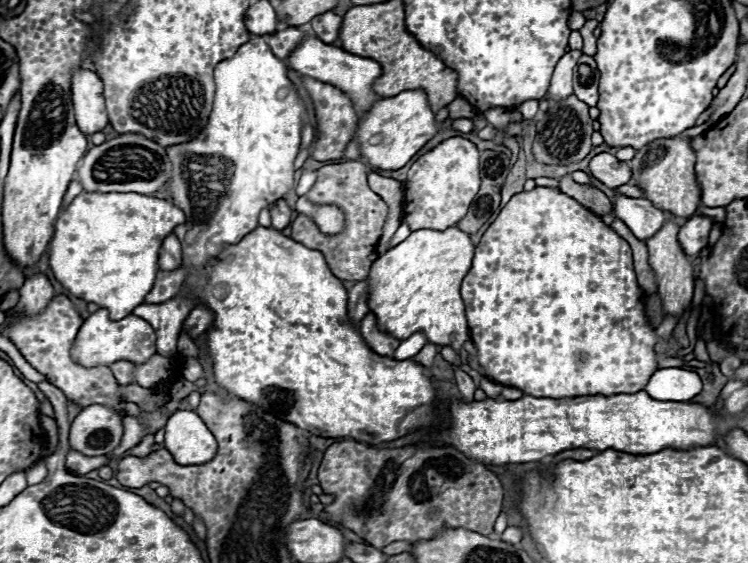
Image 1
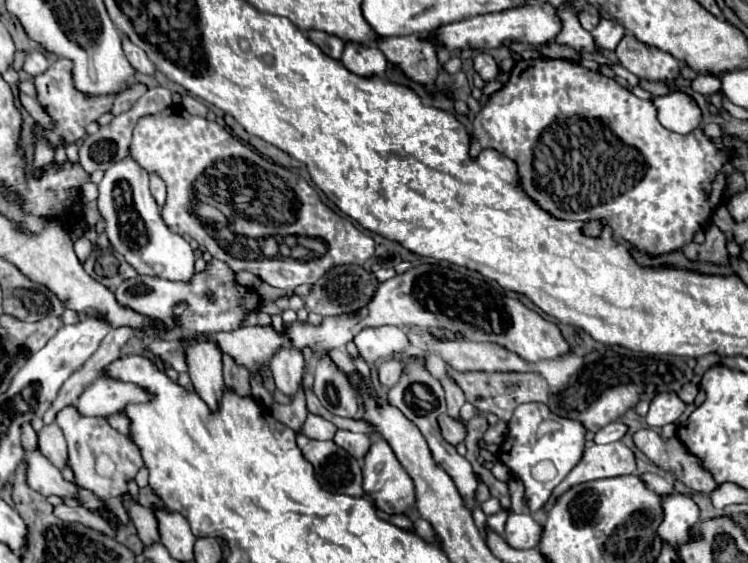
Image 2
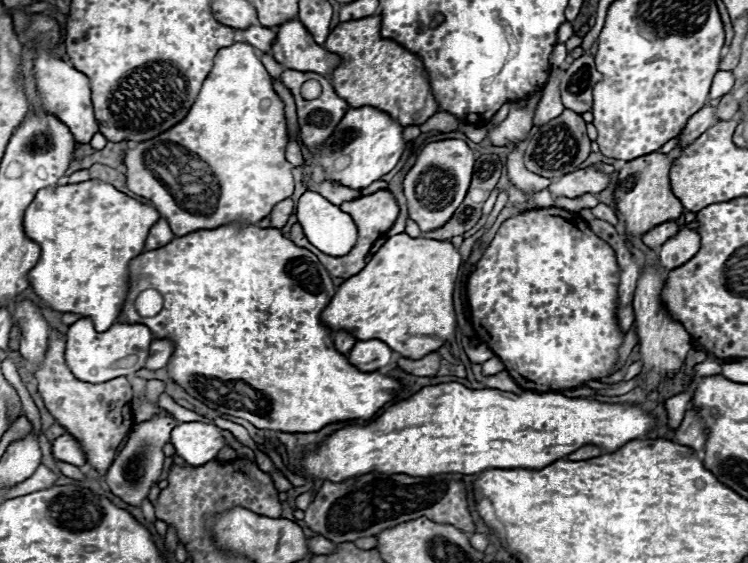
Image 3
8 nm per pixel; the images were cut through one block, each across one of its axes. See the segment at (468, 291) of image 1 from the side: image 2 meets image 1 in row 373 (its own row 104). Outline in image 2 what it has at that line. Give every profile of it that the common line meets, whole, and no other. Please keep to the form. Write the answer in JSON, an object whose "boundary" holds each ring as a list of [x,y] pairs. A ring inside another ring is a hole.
{"boundary":[[[530,58],[530,60],[520,60],[514,64],[512,74],[508,82],[494,92],[482,110],[476,114],[472,122],[472,144],[470,144],[470,156],[478,158],[478,154],[486,148],[494,148],[514,160],[518,164],[518,184],[520,188],[546,212],[550,212],[558,220],[578,220],[584,222],[582,232],[586,236],[600,236],[604,232],[604,226],[612,228],[614,240],[626,240],[630,246],[634,246],[638,252],[646,256],[658,256],[658,254],[670,254],[674,250],[682,250],[686,244],[690,244],[696,236],[696,232],[702,232],[710,222],[716,212],[716,208],[726,202],[726,180],[728,174],[724,172],[724,164],[732,160],[732,154],[726,148],[718,148],[712,138],[704,134],[702,128],[696,128],[688,134],[676,134],[666,130],[658,122],[658,110],[652,100],[642,100],[634,96],[628,88],[622,88],[614,78],[602,76],[600,72],[594,72],[590,68],[584,68],[582,64],[570,62],[570,60],[552,60],[552,58]]]}

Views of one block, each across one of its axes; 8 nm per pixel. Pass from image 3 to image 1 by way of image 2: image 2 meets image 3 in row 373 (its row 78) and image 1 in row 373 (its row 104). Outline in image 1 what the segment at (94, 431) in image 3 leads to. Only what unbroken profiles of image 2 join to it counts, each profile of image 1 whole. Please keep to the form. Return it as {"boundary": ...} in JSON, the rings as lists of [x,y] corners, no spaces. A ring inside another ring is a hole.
{"boundary":[[[60,294],[60,296],[54,296],[52,302],[36,316],[26,316],[26,314],[12,316],[6,326],[6,336],[14,342],[14,346],[20,350],[20,354],[32,364],[32,368],[36,368],[54,386],[58,386],[70,402],[76,402],[82,408],[86,404],[106,404],[120,412],[122,396],[120,396],[118,382],[112,376],[110,368],[106,368],[106,366],[86,368],[86,366],[78,364],[70,354],[82,324],[84,324],[84,316],[76,308],[76,304],[68,296]]]}

